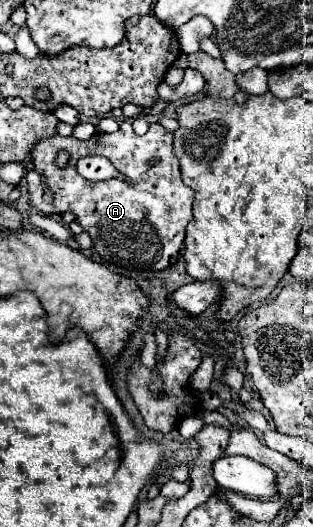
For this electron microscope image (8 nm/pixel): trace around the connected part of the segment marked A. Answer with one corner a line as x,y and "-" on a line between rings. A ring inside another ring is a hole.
125,119
119,129
115,133
95,133
91,139
87,141
79,141
75,137
61,137
55,135
53,139
41,139
41,143
37,143
37,147
31,151
33,163
35,163
35,171
29,171
25,175
27,185
29,185
29,197
31,197
31,205
45,213
65,213
71,211
77,215
79,225
83,227
83,231
89,233
91,241
93,241
93,251
99,253
99,257
107,263
119,265
123,269
131,269
131,271
161,271
167,269
175,263
171,263
171,259
179,259
179,251
183,249
183,239
185,239
185,227
191,221
191,203
193,203
193,191
189,187
185,187
181,183
181,173
179,173
179,163
177,157
173,153
173,133
167,133
157,121
151,123
151,129
139,137
133,131
133,125
129,119
-
57,151
67,151
71,155
71,161
65,169
55,167
55,153
-
85,155
103,155
107,157
113,167
123,173
125,177
129,177
129,183
113,177
107,181
87,181
83,177
79,177
75,163
79,161
79,157
-
149,157
159,157
157,165
149,165
-
43,185
51,189
53,193
53,201
43,201

